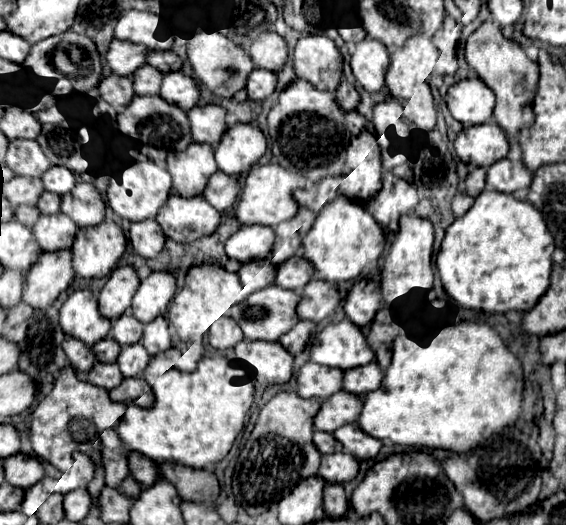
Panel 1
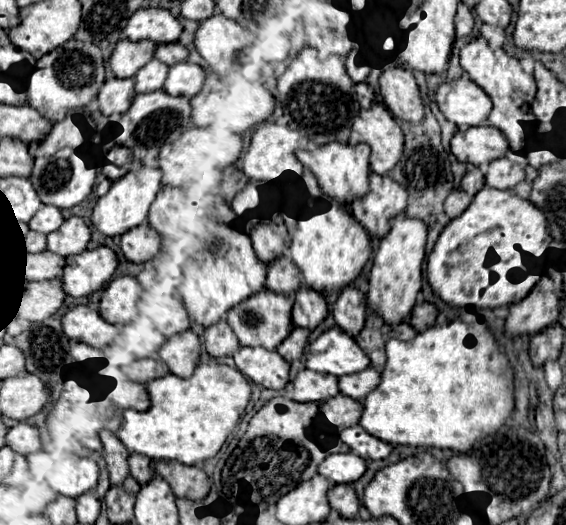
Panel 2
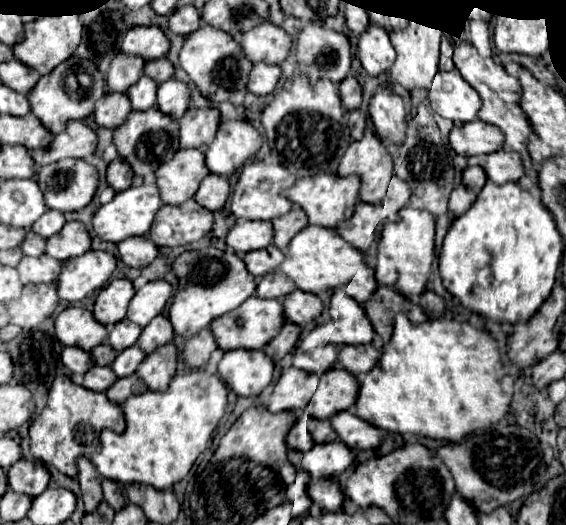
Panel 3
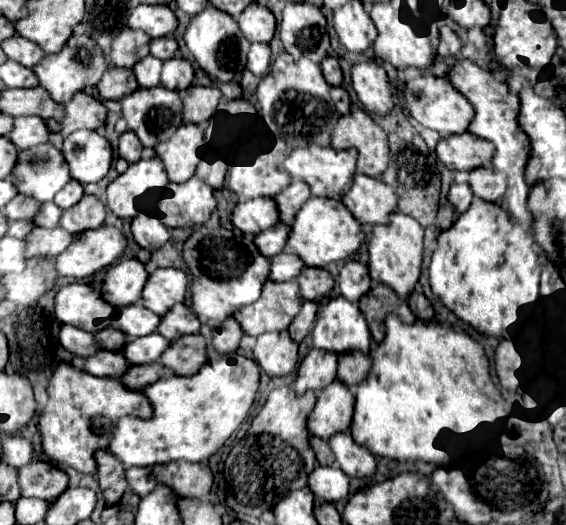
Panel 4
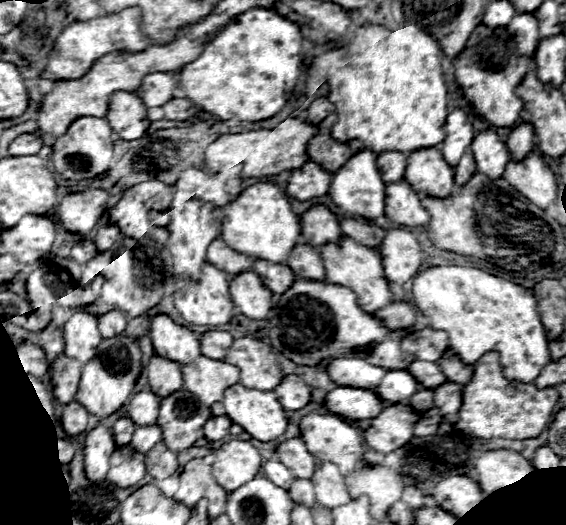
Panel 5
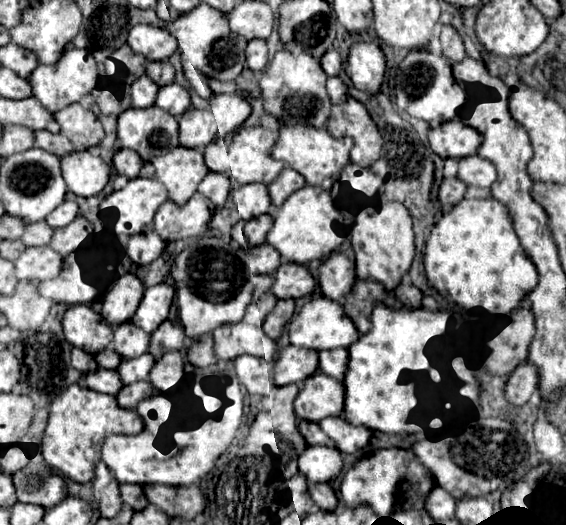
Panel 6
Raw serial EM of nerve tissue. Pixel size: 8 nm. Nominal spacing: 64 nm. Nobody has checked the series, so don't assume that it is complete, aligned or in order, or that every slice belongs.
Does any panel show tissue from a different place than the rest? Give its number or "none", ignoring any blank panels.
none

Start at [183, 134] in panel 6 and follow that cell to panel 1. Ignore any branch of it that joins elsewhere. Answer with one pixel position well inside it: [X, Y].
[207, 124]

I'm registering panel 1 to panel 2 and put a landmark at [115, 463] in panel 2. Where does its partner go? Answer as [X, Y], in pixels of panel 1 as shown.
[108, 461]

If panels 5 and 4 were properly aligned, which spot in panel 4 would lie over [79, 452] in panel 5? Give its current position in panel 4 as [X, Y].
[160, 2]

